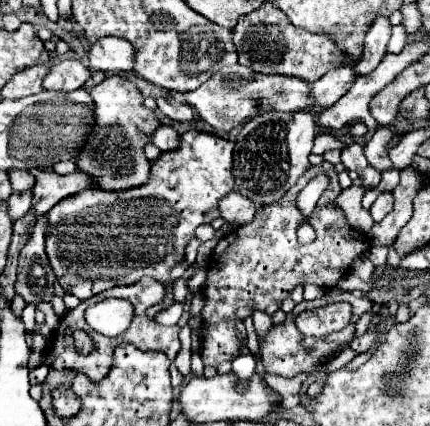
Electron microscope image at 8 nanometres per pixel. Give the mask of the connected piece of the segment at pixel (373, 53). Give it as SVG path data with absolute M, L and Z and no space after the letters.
M377 17L371 25L371 29L367 31L365 37L365 49L363 55L357 63L357 75L365 75L371 73L379 61L383 59L383 55L387 53L387 43L391 37L391 23L389 17Z

